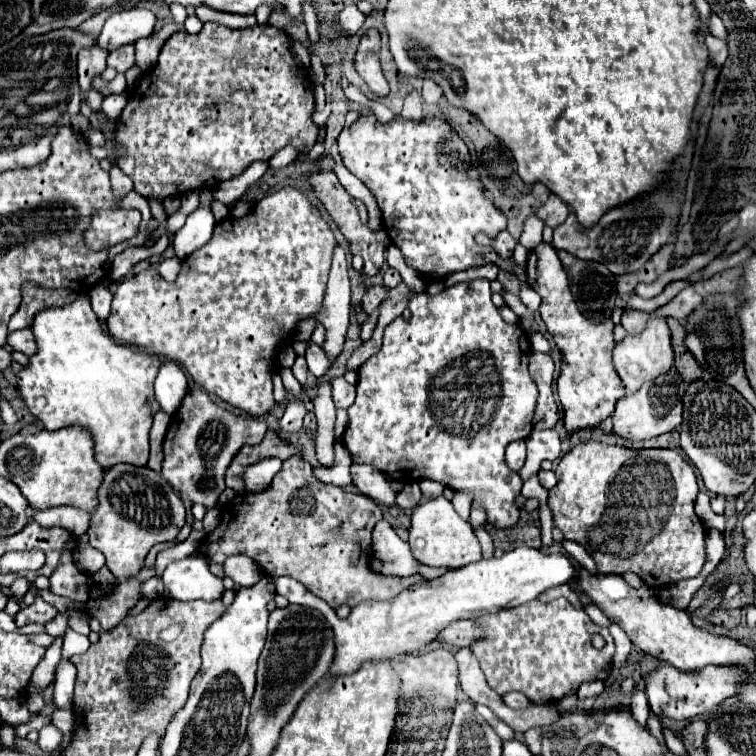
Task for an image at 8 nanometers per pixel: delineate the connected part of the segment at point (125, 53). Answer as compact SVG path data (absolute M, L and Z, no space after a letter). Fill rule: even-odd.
M134 44L112 50L108 56L108 66L118 72L126 72L130 66L134 66Z

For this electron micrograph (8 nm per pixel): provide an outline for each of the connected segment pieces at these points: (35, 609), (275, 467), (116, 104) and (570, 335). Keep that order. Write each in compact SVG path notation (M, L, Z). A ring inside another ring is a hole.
M36 596L32 606L26 606L18 612L16 616L16 624L30 624L30 622L38 622L38 624L48 624L54 618L54 606L46 604L40 596Z
M266 458L254 466L248 466L248 470L244 474L246 491L250 493L264 491L270 486L270 482L272 482L274 474L280 470L280 466L282 466L282 462L278 458Z
M126 94L106 96L104 102L102 102L102 114L104 114L108 120L116 122L116 118L120 118L120 114L122 114L126 102L128 102L128 96L126 96Z
M540 244L528 256L528 284L540 294L540 316L546 324L546 330L552 334L556 348L562 352L560 376L556 380L558 398L564 410L564 428L568 434L586 428L598 428L612 412L616 402L626 396L626 388L612 366L612 322L606 320L602 324L588 322L580 312L570 292L566 272L556 250L550 244Z

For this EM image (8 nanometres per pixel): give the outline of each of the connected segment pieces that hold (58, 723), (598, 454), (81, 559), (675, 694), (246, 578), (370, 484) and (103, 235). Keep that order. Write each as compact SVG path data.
M56 709L52 715L51 723L54 724L62 734L66 734L74 727L74 715L70 710Z
M586 442L560 460L556 476L558 484L548 494L554 526L562 530L566 540L584 546L598 568L622 572L634 570L650 588L662 588L700 574L706 558L706 526L694 512L698 484L694 468L676 450L628 450L600 442Z
M78 542L76 550L74 550L74 562L82 572L94 574L98 568L104 566L104 554L98 552L96 548L92 548L90 544Z
M662 664L660 668L646 672L644 682L650 710L658 718L672 720L688 720L700 714L710 714L722 700L740 694L740 670L732 670L732 666L704 666L702 674L688 674L670 664Z
M230 556L224 562L224 572L226 576L230 576L236 586L252 586L262 578L262 570L260 566L250 558L250 556Z
M352 464L350 466L350 474L352 474L352 484L362 494L372 498L374 502L386 504L386 506L396 504L396 492L390 488L386 476L380 474L380 470L376 470L374 466Z
M98 210L86 232L86 246L92 250L102 250L124 242L138 234L141 214L138 210Z

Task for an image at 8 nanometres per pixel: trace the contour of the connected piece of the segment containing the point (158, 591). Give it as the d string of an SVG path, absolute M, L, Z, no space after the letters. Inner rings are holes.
M152 577L142 583L140 595L143 598L153 599L162 595L164 592L164 584L160 577Z

